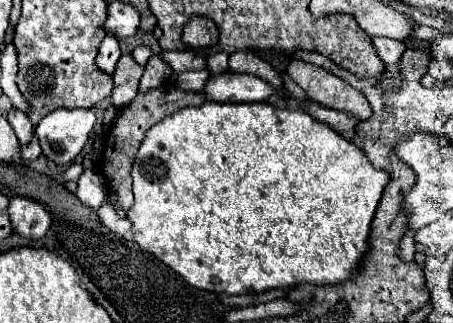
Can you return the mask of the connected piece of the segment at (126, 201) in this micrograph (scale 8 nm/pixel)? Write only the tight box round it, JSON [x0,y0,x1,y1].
[100,79,204,211]

